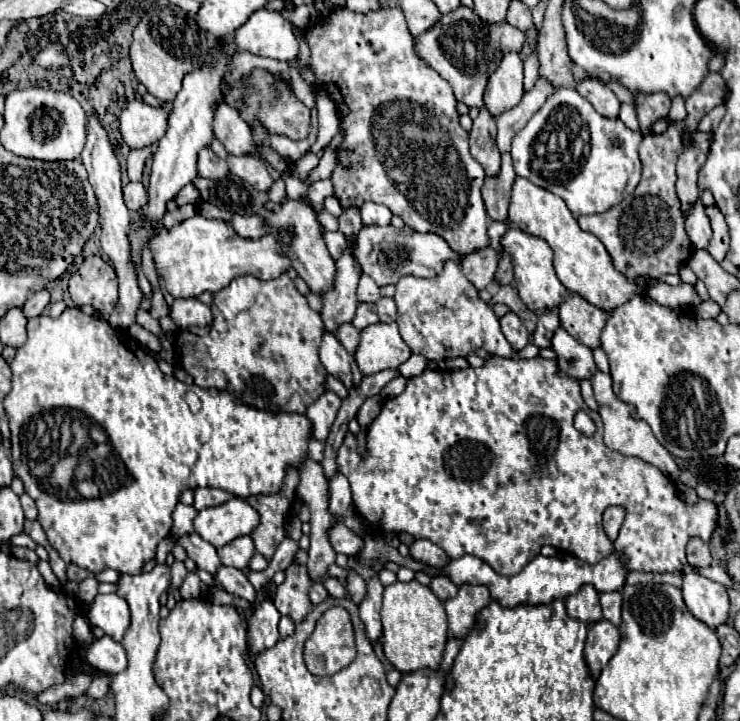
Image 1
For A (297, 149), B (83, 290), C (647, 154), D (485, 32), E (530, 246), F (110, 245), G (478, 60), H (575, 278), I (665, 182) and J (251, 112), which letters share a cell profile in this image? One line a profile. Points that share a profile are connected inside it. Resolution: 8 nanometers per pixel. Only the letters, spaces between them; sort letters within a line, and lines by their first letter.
A
B
C I
D G
E
F
H
J

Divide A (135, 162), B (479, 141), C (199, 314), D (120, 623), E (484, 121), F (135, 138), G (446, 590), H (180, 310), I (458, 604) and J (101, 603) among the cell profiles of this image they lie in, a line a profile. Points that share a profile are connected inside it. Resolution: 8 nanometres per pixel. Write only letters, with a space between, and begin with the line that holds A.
A
B E
C H
D J
F
G
I

